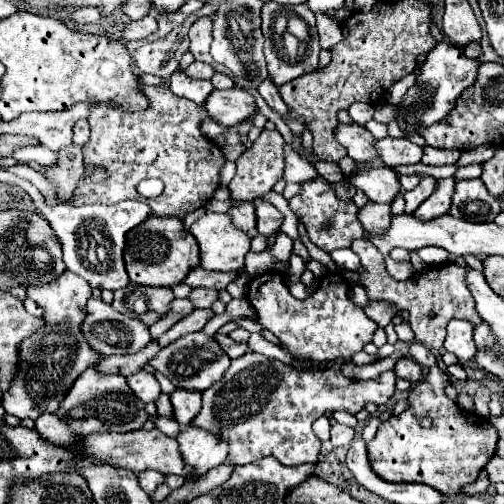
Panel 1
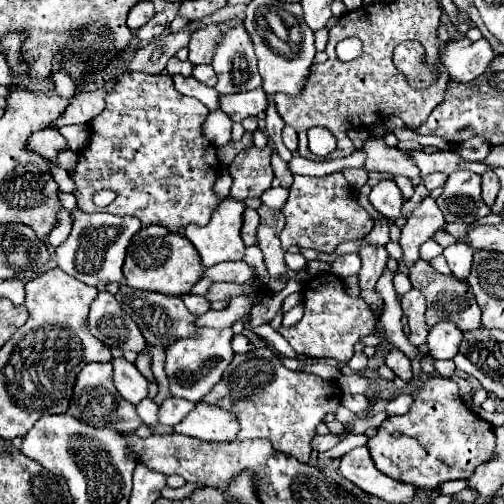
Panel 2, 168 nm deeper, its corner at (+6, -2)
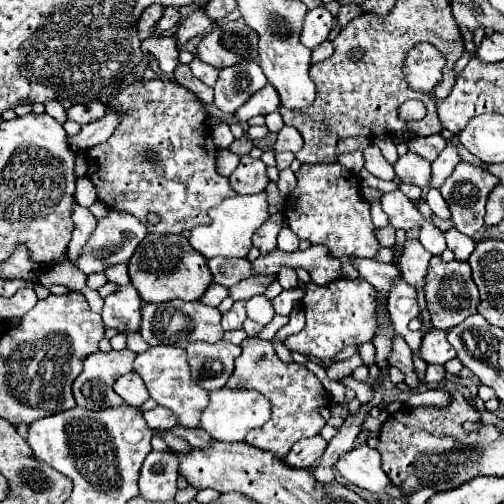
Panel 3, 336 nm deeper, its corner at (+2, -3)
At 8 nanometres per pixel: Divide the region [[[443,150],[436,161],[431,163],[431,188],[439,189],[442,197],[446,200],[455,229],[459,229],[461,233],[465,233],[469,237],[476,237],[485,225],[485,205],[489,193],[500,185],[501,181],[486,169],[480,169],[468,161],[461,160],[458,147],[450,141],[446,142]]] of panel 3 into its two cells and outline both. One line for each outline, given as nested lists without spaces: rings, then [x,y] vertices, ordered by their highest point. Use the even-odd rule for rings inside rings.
[[[450,141],[446,142],[443,150],[438,155],[436,161],[431,163],[431,188],[439,189],[442,183],[444,183],[445,178],[448,178],[449,174],[452,174],[453,169],[455,169],[461,160],[458,147],[450,143]]]
[[[460,160],[452,174],[445,178],[444,183],[439,188],[451,211],[451,221],[454,222],[455,229],[459,229],[461,233],[465,233],[469,237],[476,237],[485,225],[485,205],[489,193],[500,184],[501,181],[496,178],[496,175],[492,175],[486,169],[475,167],[468,161]]]

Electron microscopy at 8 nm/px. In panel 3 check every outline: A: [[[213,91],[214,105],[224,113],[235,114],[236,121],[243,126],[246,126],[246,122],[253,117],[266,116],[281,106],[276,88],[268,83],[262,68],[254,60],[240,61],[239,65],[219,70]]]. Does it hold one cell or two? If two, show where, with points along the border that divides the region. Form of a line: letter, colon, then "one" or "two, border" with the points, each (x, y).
A: two, border (268, 83), (255, 92), (235, 114)

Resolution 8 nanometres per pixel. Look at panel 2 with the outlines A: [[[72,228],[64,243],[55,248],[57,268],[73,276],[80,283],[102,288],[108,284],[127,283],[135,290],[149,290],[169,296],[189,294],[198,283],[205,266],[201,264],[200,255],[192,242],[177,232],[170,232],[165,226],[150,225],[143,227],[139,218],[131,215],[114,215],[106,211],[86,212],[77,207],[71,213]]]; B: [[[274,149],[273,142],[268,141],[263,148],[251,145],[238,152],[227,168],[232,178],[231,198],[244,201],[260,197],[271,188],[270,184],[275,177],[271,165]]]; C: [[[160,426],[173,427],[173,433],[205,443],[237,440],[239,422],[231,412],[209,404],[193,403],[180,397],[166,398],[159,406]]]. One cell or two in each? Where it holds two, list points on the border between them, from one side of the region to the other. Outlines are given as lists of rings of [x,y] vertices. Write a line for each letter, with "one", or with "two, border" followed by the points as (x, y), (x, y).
A: two, border (143, 227), (130, 239), (125, 251), (122, 264), (125, 282)
B: one
C: two, border (195, 403), (185, 417), (173, 427)

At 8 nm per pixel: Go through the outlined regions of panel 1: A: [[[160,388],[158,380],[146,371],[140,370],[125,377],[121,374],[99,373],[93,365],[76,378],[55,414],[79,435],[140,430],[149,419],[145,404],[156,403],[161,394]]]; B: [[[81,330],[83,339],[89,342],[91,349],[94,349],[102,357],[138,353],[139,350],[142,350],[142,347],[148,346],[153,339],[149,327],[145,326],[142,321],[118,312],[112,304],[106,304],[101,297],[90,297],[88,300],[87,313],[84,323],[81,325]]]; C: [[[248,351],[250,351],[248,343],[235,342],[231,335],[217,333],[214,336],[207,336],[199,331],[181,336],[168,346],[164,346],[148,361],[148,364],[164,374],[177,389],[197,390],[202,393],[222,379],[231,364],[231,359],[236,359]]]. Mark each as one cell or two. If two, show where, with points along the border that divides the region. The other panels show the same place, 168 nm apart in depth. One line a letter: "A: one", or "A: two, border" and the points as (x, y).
A: two, border (126, 377), (126, 385), (145, 403)
B: one
C: two, border (213, 336), (221, 348), (230, 359)

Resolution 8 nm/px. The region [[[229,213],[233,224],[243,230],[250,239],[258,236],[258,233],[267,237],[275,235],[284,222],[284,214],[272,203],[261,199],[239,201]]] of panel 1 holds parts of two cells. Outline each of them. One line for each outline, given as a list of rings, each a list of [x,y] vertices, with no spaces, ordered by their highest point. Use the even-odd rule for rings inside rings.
[[[255,199],[253,203],[257,216],[256,229],[259,234],[270,237],[280,231],[280,226],[284,222],[284,214],[267,201]]]
[[[253,201],[241,202],[235,204],[231,210],[229,210],[230,217],[232,218],[233,224],[243,230],[246,235],[251,238],[258,236],[257,216],[255,214],[255,206]]]

